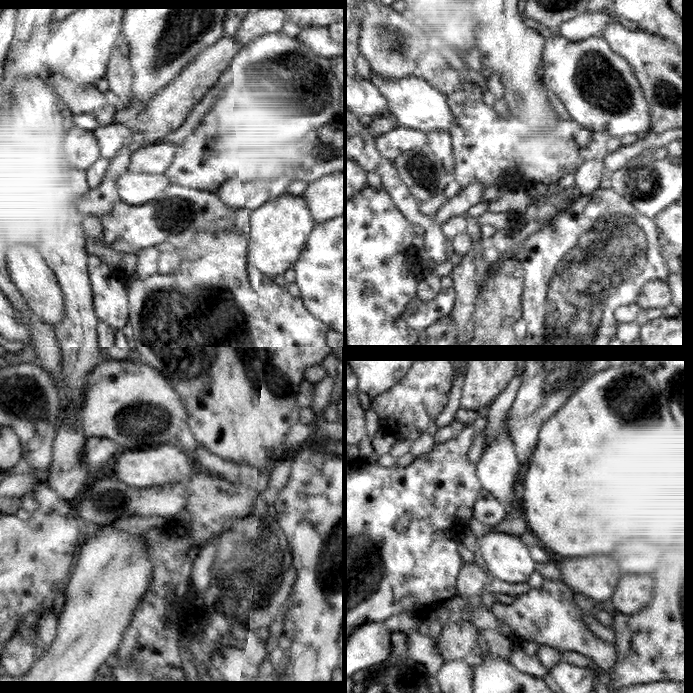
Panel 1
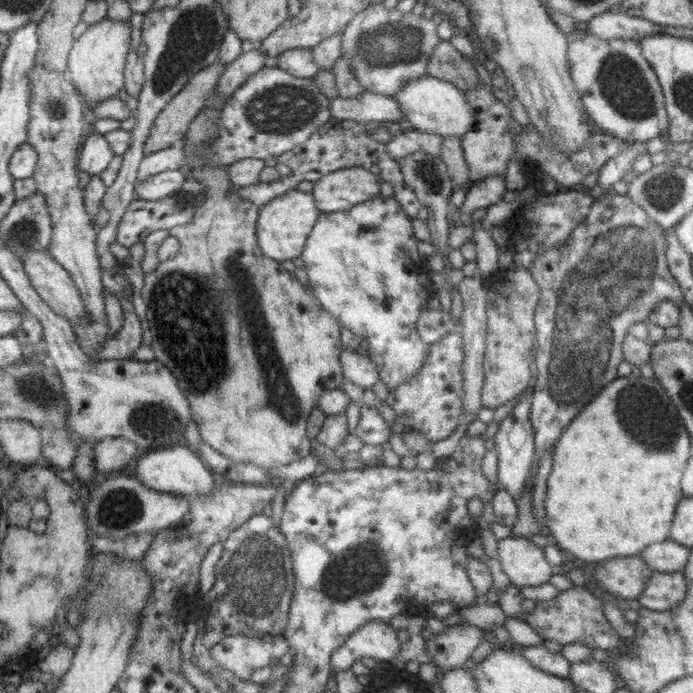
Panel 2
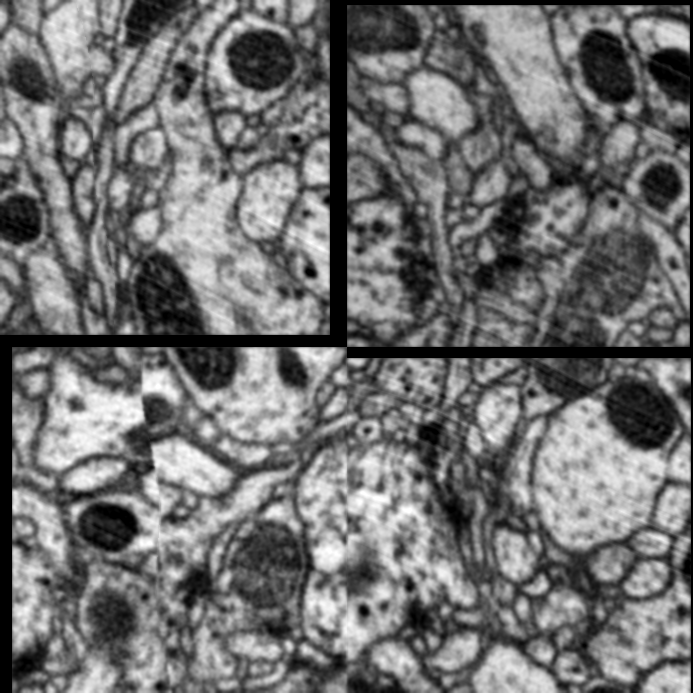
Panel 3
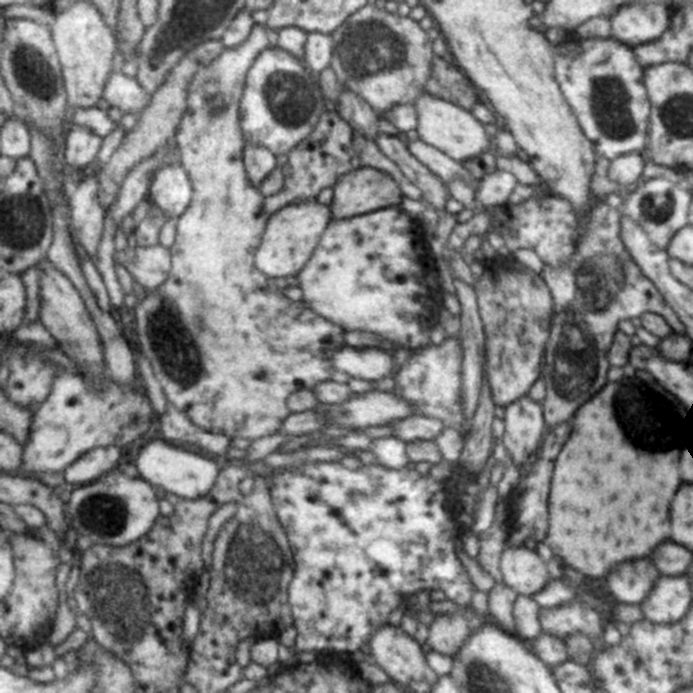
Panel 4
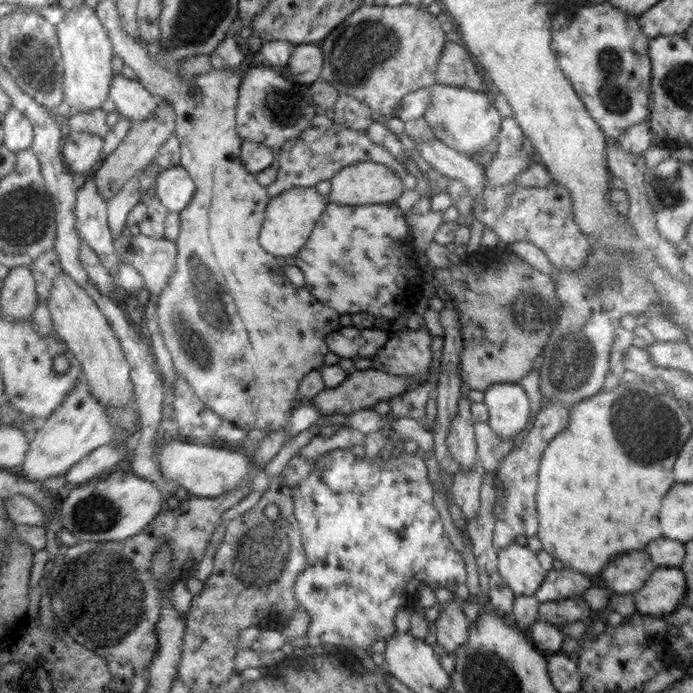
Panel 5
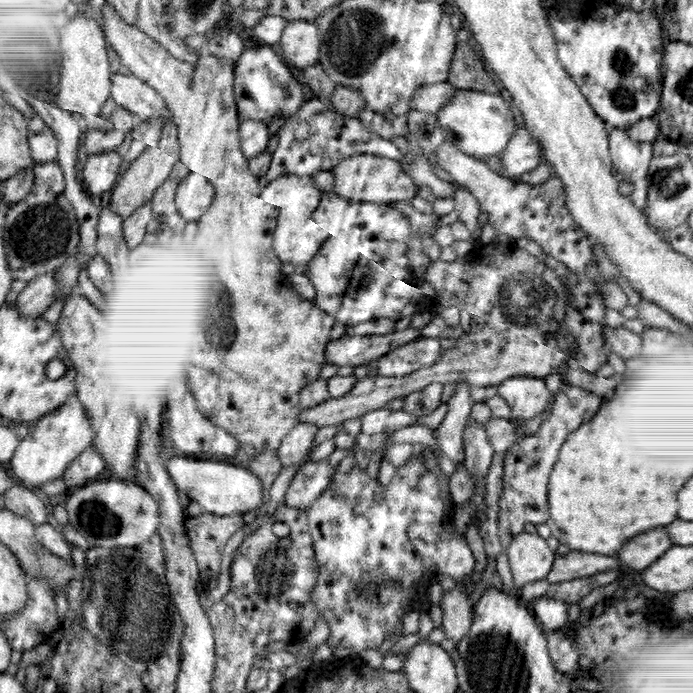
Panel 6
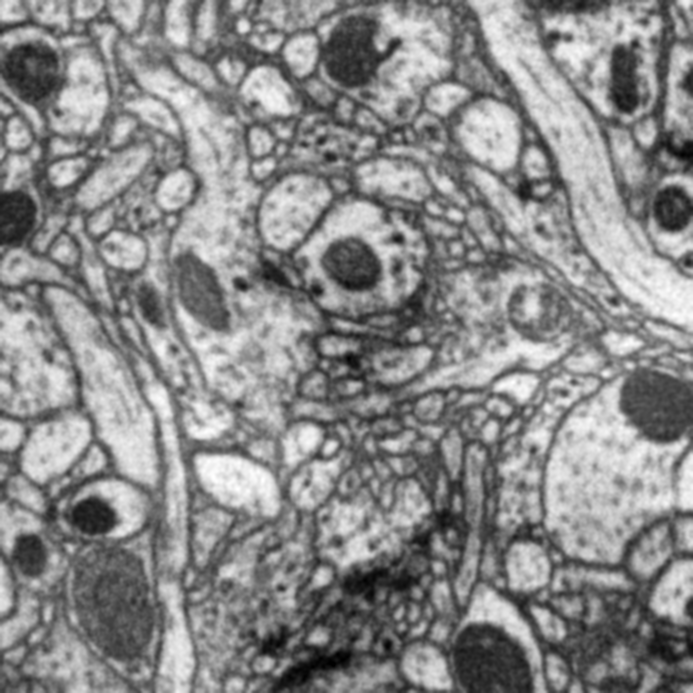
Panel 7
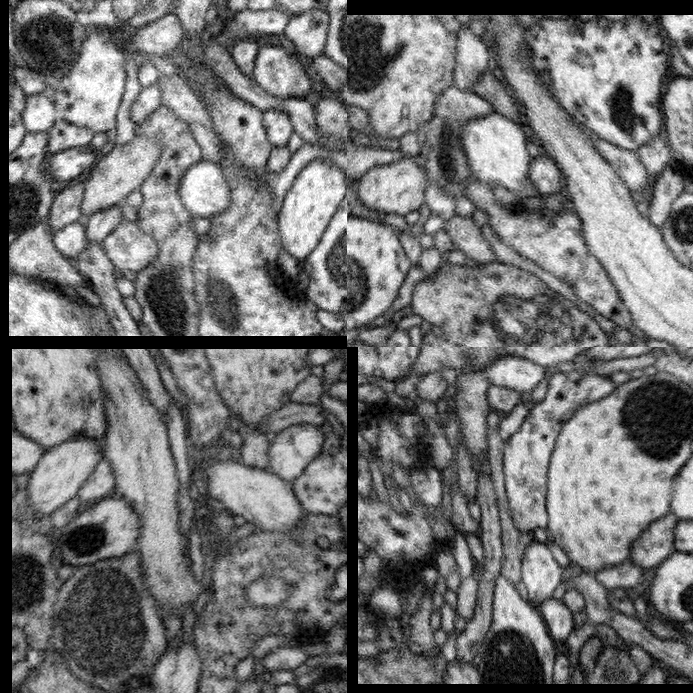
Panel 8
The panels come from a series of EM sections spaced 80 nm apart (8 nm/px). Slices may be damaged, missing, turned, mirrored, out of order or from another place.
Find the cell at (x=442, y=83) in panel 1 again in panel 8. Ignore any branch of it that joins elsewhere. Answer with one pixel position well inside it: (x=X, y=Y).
(x=489, y=89)

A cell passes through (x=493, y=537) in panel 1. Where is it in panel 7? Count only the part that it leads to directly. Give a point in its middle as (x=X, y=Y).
(x=527, y=566)

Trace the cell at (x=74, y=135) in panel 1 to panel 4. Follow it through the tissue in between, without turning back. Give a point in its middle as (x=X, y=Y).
(x=83, y=145)

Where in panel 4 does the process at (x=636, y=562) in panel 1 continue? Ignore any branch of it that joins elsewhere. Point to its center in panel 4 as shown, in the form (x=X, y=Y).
(x=672, y=560)

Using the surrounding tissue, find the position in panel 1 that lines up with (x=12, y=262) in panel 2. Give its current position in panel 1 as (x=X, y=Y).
(x=1, y=264)

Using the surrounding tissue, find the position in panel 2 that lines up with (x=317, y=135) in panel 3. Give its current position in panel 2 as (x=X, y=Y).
(x=337, y=167)

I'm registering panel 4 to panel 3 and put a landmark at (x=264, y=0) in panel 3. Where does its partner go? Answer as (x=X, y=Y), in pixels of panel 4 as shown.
(x=294, y=36)

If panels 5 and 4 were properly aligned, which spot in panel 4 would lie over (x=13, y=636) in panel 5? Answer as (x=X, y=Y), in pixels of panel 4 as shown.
(x=42, y=644)

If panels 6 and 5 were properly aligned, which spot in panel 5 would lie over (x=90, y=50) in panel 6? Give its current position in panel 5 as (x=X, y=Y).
(x=91, y=49)

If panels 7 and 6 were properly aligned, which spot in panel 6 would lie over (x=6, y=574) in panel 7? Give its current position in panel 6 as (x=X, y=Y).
(x=18, y=579)

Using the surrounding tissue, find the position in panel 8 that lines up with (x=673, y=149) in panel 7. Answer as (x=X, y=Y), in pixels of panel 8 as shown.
(x=683, y=173)

